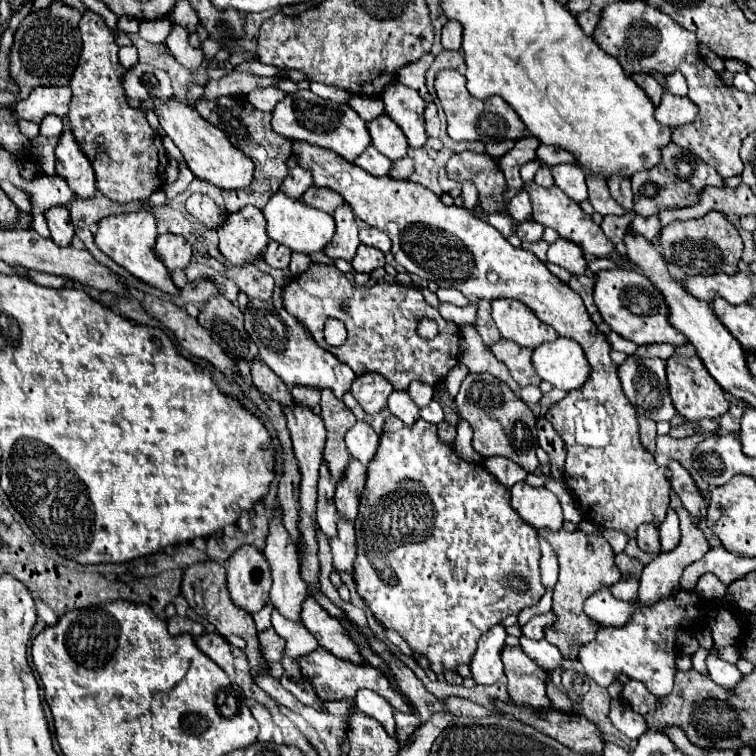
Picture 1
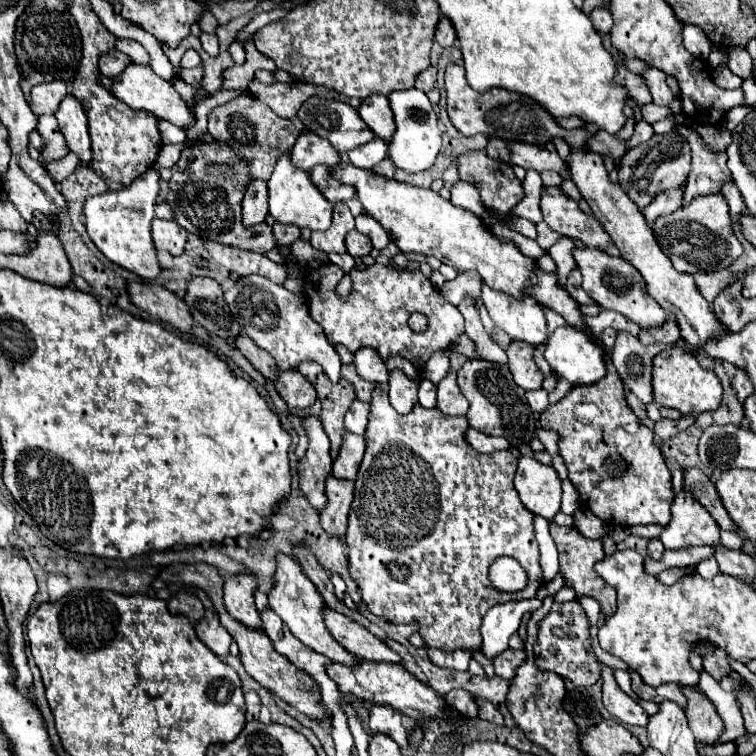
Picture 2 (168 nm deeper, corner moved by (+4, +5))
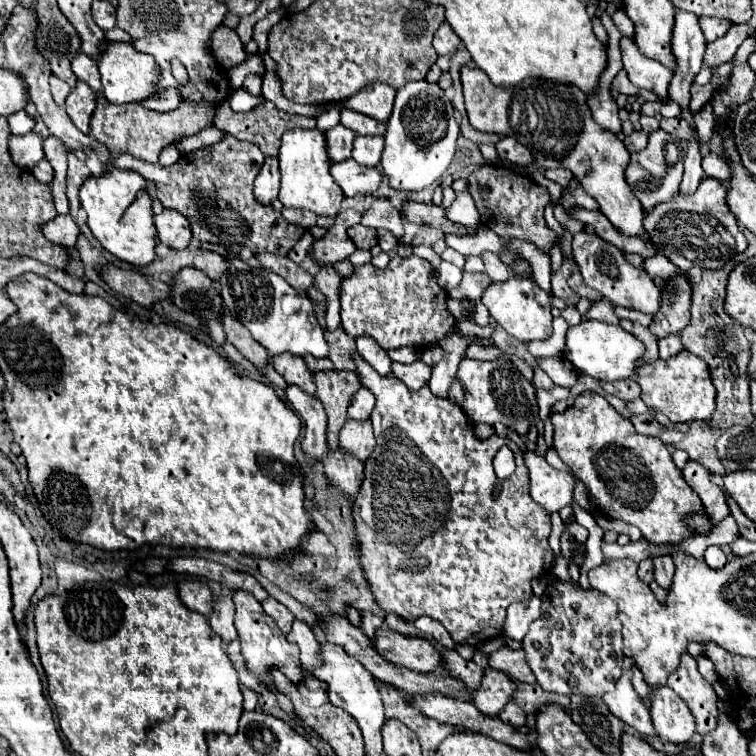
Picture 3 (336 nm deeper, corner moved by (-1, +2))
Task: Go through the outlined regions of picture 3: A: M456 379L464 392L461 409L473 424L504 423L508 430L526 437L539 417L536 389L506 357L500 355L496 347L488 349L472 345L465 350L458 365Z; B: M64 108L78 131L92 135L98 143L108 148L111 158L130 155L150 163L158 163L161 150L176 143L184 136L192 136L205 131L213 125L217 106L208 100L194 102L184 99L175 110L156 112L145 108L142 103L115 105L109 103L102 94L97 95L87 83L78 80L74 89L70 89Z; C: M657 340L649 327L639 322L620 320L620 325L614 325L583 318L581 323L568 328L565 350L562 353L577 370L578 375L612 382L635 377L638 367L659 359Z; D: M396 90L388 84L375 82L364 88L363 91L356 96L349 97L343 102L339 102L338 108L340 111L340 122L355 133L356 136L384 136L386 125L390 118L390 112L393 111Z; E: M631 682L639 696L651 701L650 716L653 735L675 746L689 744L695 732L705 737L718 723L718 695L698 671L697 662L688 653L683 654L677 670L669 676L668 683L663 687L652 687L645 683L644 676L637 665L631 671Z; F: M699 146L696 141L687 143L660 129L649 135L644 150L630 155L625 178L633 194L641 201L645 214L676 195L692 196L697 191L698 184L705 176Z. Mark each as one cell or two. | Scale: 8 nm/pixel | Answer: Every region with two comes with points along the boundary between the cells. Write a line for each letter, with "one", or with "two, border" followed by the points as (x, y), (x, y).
A: two, border (499, 354), (496, 358), (487, 360), (476, 358), (462, 359)
B: two, border (98, 95), (95, 98), (95, 106), (90, 115), (89, 127), (91, 134)
C: two, border (620, 324), (626, 331), (634, 335), (644, 347), (643, 354), (635, 362), (637, 367)
D: two, border (341, 110), (349, 107), (384, 123)
E: two, border (666, 686), (670, 687), (687, 705), (693, 717), (696, 731)
F: two, border (688, 143), (683, 158), (683, 170), (677, 191), (678, 194)

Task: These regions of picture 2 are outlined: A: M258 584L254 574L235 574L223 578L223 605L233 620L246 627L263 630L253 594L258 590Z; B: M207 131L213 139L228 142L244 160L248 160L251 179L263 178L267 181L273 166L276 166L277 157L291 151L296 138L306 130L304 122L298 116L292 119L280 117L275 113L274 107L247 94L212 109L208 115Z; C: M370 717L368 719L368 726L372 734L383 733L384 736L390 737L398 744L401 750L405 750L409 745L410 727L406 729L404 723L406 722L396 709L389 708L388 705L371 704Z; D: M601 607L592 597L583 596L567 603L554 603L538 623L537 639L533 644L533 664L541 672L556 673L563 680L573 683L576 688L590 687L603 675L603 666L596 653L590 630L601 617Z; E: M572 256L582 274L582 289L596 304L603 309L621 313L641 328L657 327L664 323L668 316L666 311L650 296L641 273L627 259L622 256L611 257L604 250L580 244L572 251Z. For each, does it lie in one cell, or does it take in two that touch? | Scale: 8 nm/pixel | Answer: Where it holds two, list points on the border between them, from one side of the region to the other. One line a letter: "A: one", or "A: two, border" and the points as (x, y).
A: one
B: one
C: one
D: two, border (578, 599), (577, 601), (585, 612), (590, 628)
E: one

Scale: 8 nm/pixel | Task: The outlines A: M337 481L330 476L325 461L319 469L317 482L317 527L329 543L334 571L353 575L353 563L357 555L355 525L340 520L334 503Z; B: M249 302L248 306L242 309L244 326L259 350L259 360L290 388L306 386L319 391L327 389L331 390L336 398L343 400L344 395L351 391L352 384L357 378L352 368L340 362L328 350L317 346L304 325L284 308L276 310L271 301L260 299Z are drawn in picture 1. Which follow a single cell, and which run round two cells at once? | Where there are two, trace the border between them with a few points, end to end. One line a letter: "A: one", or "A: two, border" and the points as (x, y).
A: two, border (339, 519), (336, 522), (336, 534), (328, 542)
B: one

